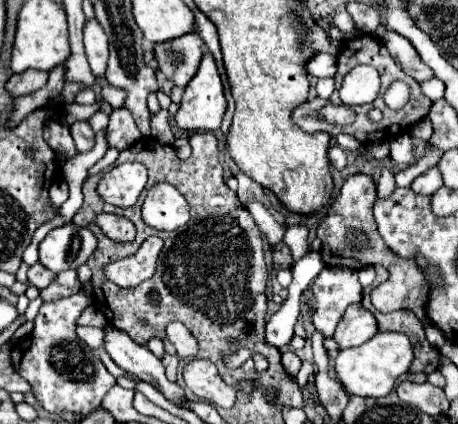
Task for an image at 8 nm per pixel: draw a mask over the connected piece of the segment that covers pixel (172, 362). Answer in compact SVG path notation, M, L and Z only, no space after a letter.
M166 354L164 358L162 358L162 364L164 364L164 368L166 368L166 376L168 376L168 380L170 382L176 382L176 368L178 368L178 356L170 356L170 354Z

